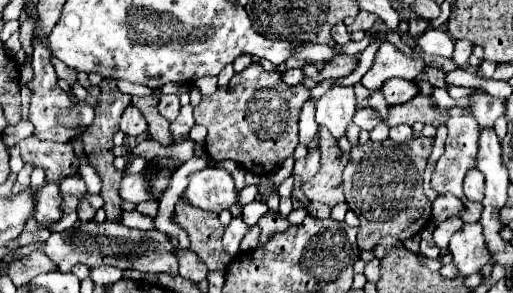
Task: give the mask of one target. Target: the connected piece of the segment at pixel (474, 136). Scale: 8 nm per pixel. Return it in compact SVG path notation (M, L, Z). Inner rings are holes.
M474 114L458 116L446 122L448 138L446 152L434 166L432 174L432 190L438 194L454 194L458 198L462 192L462 178L468 168L474 166L474 158L478 152L478 122Z

